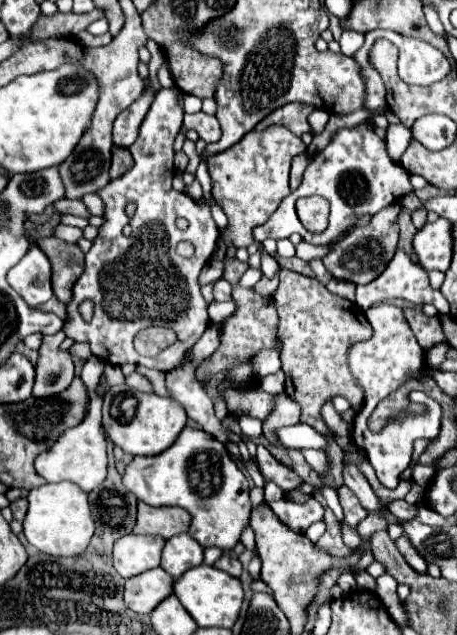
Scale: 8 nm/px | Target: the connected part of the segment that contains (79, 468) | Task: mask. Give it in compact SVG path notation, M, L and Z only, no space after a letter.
M95 356L85 361L80 378L87 386L91 397L87 416L77 427L59 435L57 443L53 443L53 447L49 447L49 451L37 455L37 459L35 459L37 473L43 479L47 479L49 483L71 481L71 483L77 483L83 491L93 491L95 487L99 487L103 483L103 479L107 475L107 441L105 441L102 430L101 410L103 400L96 393L96 387L104 367L105 361Z

